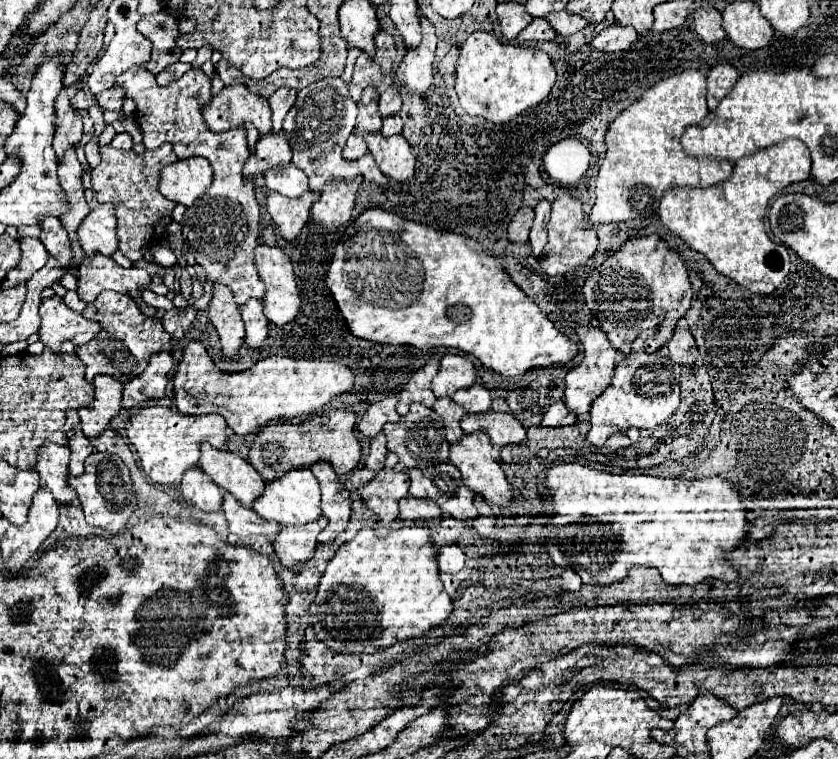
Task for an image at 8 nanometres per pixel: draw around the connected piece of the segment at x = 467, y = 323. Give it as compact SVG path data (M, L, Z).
M378 207L364 211L344 231L342 241L336 245L326 283L348 329L356 337L374 343L412 345L418 349L454 347L472 353L482 365L506 377L522 375L534 367L568 363L578 355L578 347L554 327L540 307L510 281L498 259L488 255L474 239L442 233L414 221L404 221L402 225L402 217Z

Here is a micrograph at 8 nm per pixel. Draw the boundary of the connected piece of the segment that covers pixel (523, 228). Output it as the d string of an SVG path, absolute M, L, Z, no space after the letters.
M520 207L510 221L508 239L512 243L528 243L528 233L530 233L530 227L532 227L532 219L534 219L534 209L532 207Z

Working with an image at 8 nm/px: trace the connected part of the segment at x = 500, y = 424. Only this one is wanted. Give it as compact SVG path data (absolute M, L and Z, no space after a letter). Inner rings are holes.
M478 413L478 415L466 415L460 421L460 427L464 433L476 433L484 431L494 447L504 447L510 443L526 443L526 429L522 423L510 415L510 413Z

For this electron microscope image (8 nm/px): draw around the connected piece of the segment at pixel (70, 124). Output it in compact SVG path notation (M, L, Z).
M80 77L74 85L64 87L60 91L60 95L56 97L56 133L54 133L54 151L56 157L62 159L64 151L70 145L78 145L80 137L82 137L82 115L78 109L72 107L70 99L74 97L74 93L78 93L82 89L86 77Z

